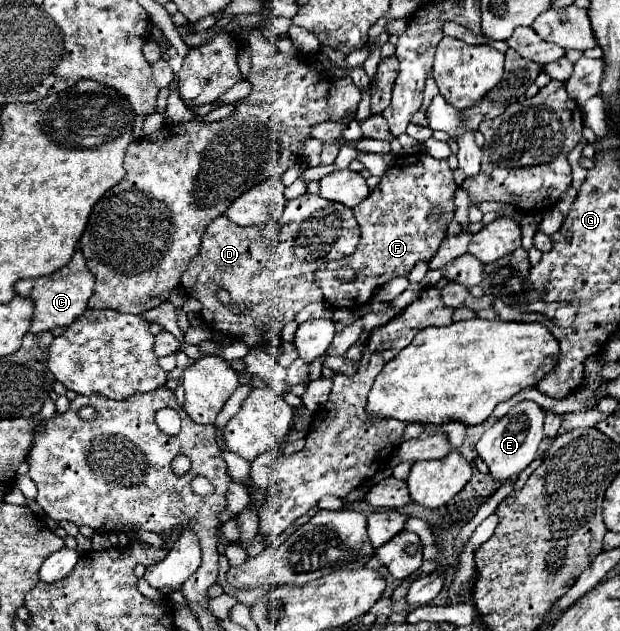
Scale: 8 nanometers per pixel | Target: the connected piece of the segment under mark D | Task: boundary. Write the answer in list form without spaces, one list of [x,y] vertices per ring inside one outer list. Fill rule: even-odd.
[[[305,193],[287,201],[283,219],[277,223],[239,227],[225,215],[213,219],[203,235],[199,253],[181,275],[179,287],[187,297],[195,297],[203,305],[199,315],[211,329],[245,341],[249,347],[263,347],[306,305],[324,301],[321,289],[313,281],[313,273],[325,261],[351,255],[357,243],[359,229],[349,207]],[[219,289],[225,289],[231,301],[247,303],[249,311],[245,315],[231,313],[217,299]]]

